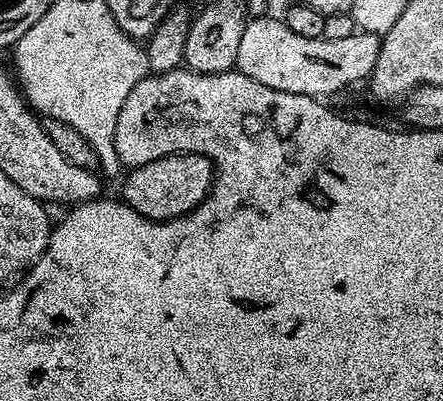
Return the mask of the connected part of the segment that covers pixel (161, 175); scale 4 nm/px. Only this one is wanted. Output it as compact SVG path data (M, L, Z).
M168 154L159 160L142 162L128 171L120 197L129 209L139 212L155 224L182 218L209 194L215 177L214 163L202 154Z

